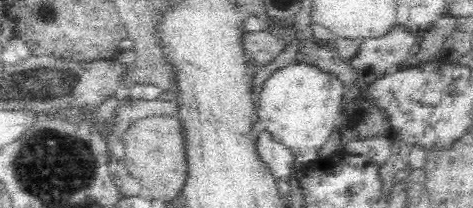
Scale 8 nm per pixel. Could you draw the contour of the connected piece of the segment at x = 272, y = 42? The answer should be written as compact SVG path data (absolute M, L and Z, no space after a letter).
M269 30L245 33L244 37L245 54L261 69L279 57L287 45L287 40Z

